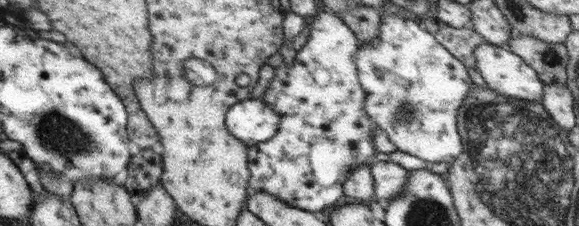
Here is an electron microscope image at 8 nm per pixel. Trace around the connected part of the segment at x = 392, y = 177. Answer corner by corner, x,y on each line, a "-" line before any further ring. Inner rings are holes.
379,161
369,167
370,173
373,175
374,196
380,204
388,204
392,198
400,195
408,179
408,170
392,161

